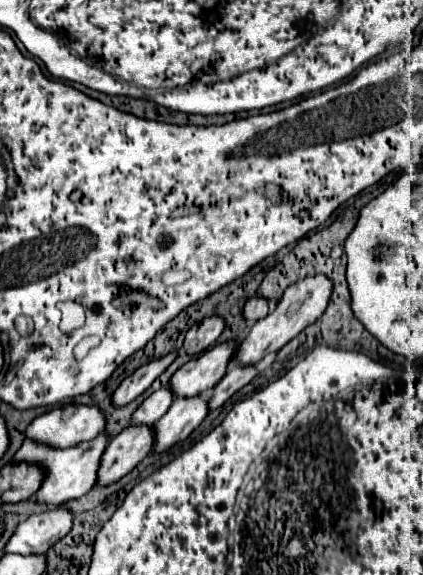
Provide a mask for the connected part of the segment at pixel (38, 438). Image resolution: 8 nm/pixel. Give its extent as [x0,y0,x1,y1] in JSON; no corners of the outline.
[26,404,102,448]

